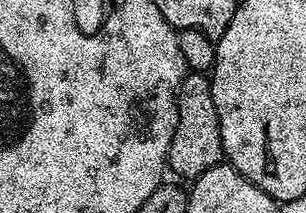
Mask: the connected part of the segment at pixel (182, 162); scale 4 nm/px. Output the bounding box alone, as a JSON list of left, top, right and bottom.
[168,71,225,182]

